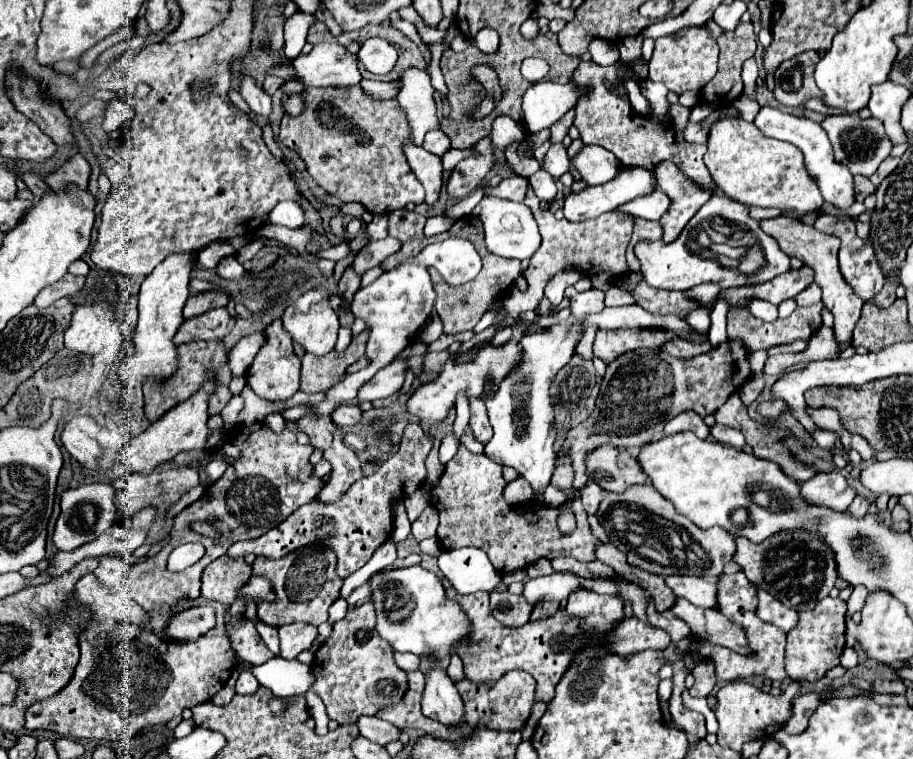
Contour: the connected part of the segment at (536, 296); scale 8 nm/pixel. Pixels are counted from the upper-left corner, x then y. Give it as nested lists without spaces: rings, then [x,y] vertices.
[[[537,211],[533,213],[535,221],[539,225],[543,243],[537,249],[537,253],[531,257],[527,271],[523,273],[527,281],[527,291],[519,291],[517,287],[511,287],[501,301],[501,311],[497,313],[497,319],[493,325],[503,323],[505,319],[519,319],[525,311],[535,311],[543,299],[543,289],[549,283],[549,279],[559,273],[565,267],[579,267],[587,277],[599,275],[599,273],[613,273],[613,275],[625,275],[627,263],[625,263],[625,249],[631,239],[633,231],[633,217],[627,213],[611,211],[597,217],[597,221],[583,221],[583,223],[571,223],[565,219],[555,219],[553,213]]]

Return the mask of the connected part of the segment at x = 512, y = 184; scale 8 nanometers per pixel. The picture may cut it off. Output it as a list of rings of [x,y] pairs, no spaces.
[[[509,177],[505,181],[501,181],[499,187],[495,189],[487,189],[487,195],[499,195],[503,199],[511,199],[511,201],[523,201],[529,189],[529,179],[527,177]]]

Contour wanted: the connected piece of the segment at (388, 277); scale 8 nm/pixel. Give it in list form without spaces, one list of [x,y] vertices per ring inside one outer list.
[[[423,253],[403,261],[399,267],[383,273],[379,279],[375,279],[369,287],[361,287],[351,303],[351,309],[355,317],[361,317],[369,331],[369,339],[365,345],[365,355],[369,357],[369,365],[355,375],[349,375],[339,383],[339,387],[333,387],[333,391],[327,393],[327,401],[315,407],[317,413],[329,415],[339,401],[349,401],[357,397],[357,391],[383,367],[387,367],[405,347],[409,347],[415,341],[417,329],[429,319],[433,311],[433,301],[435,301],[435,291],[431,285],[431,277],[427,271],[427,265],[421,259]]]

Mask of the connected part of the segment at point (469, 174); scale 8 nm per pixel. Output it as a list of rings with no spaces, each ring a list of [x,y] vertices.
[[[483,137],[481,141],[475,143],[475,151],[477,155],[463,159],[463,171],[455,169],[449,177],[447,183],[447,193],[451,197],[467,197],[471,191],[475,191],[483,179],[487,177],[487,173],[493,169],[497,157],[493,153],[493,145],[489,137]]]

